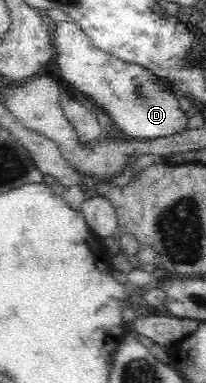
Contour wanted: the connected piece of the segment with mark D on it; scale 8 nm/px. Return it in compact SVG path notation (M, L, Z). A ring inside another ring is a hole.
M73 20L54 23L51 35L61 77L71 83L75 90L87 95L92 104L103 109L118 132L135 140L153 140L189 130L190 119L181 111L178 95L151 70L137 63L125 63L101 51Z

